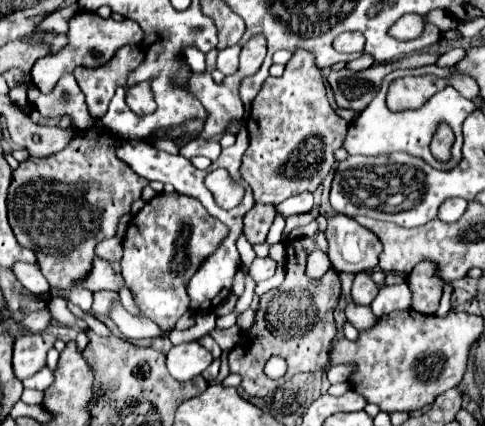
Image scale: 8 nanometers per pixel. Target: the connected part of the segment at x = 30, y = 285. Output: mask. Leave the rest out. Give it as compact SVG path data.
M16 264L16 266L14 266L14 274L16 274L16 278L24 284L24 288L28 288L28 290L34 292L34 294L42 294L44 290L50 288L38 266Z

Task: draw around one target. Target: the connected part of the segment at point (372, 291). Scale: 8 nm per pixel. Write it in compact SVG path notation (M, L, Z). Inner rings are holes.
M358 272L352 286L352 300L356 304L370 304L378 294L378 286L372 282L368 272Z

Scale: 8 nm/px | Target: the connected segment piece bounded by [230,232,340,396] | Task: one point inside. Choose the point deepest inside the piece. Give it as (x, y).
(287, 315)

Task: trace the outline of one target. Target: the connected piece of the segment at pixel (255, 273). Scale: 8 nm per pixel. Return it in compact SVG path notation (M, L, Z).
M256 258L250 266L250 274L256 282L262 282L262 280L274 276L274 272L276 272L276 262L272 258Z

